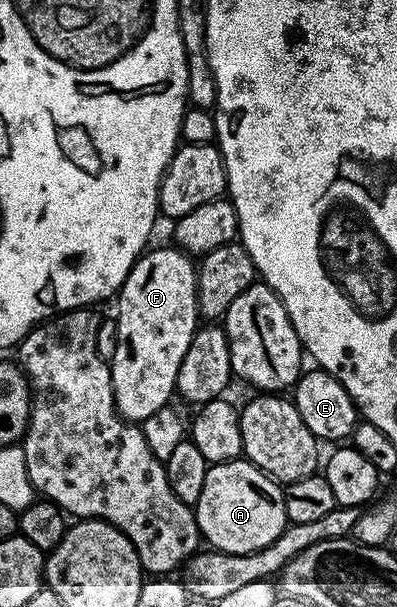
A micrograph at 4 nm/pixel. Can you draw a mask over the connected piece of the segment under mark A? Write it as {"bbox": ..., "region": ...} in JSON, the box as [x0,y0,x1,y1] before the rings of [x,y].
{"bbox":[194,459,289,553],"region":[[[247,459],[224,461],[220,465],[209,464],[206,483],[202,483],[202,495],[194,507],[196,522],[200,528],[201,538],[208,541],[213,550],[222,553],[253,553],[266,543],[274,543],[282,535],[285,525],[289,524],[284,506],[284,489],[272,478]]]}

